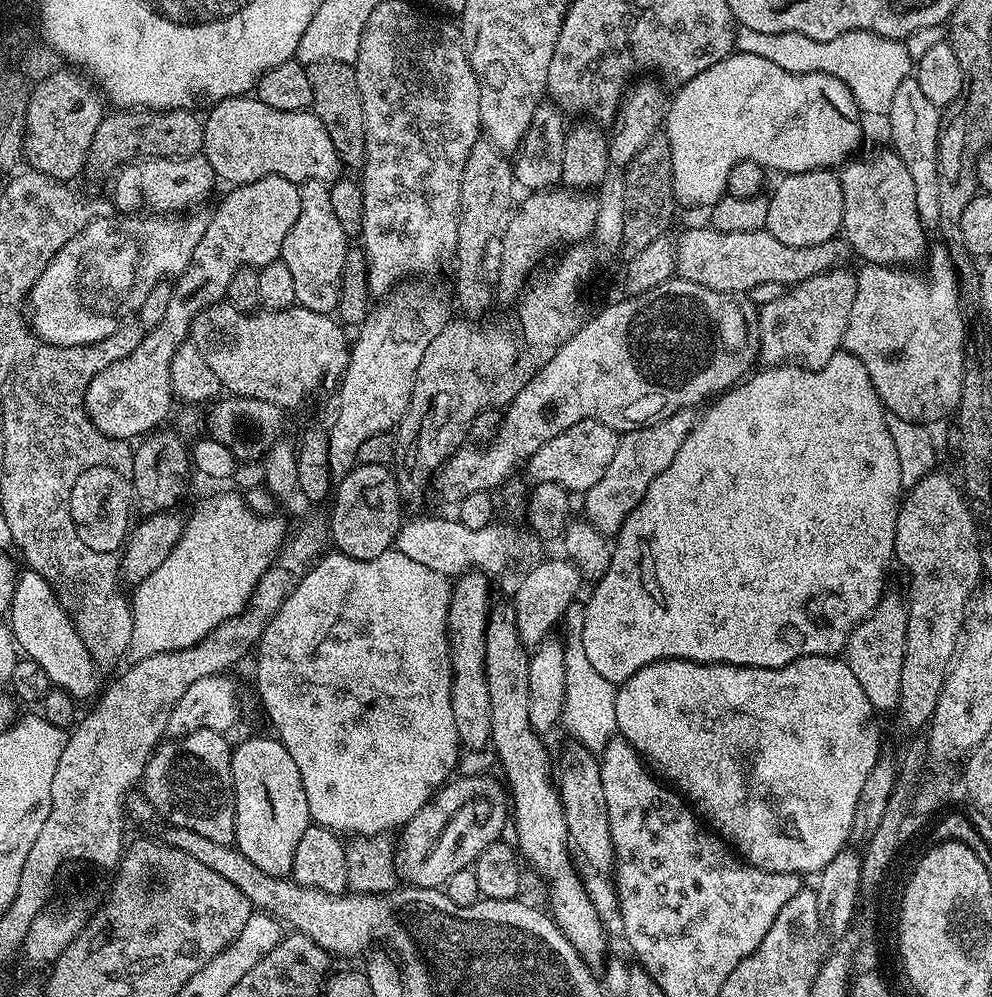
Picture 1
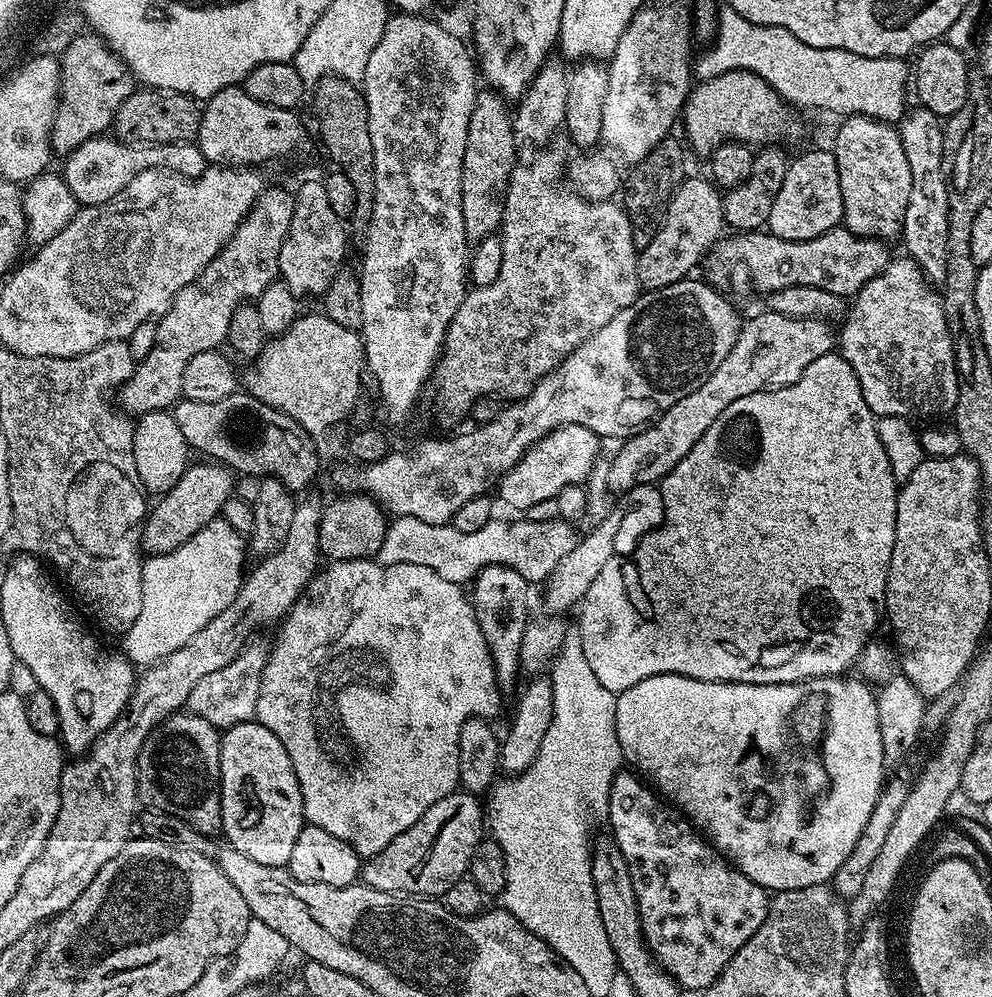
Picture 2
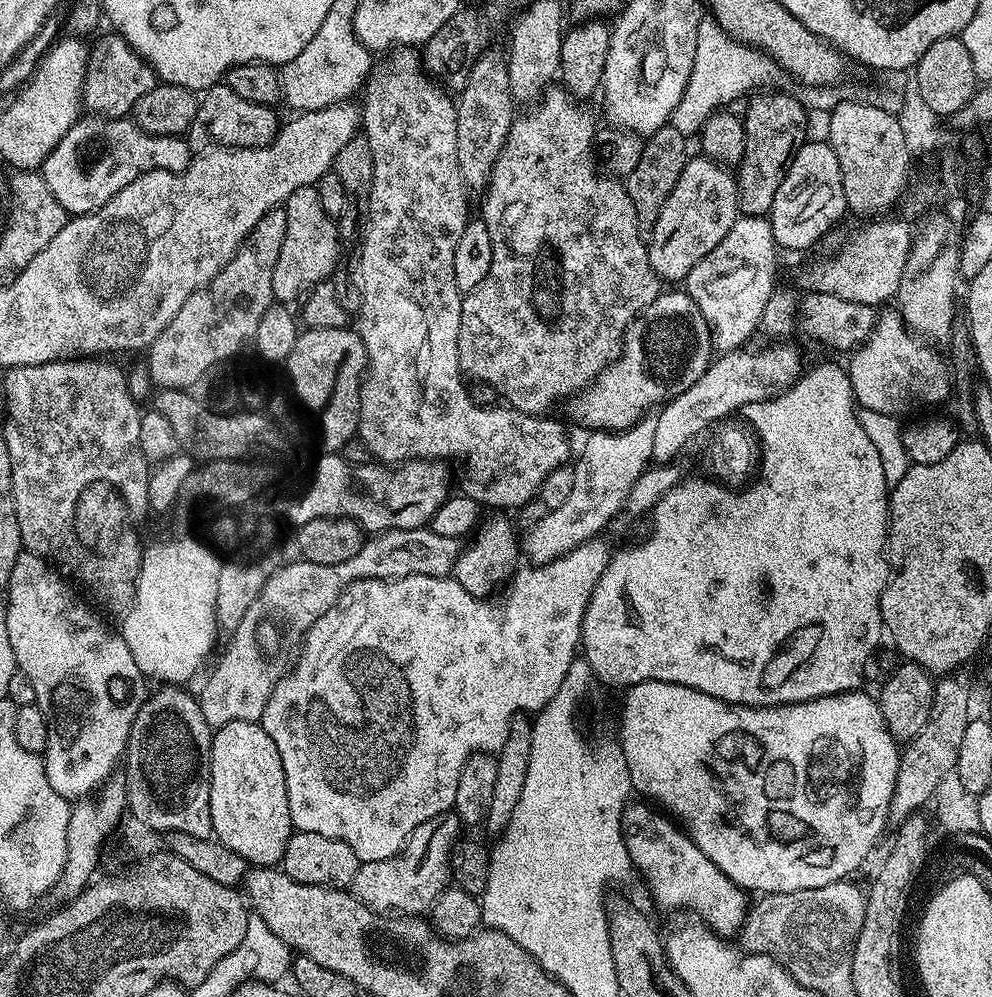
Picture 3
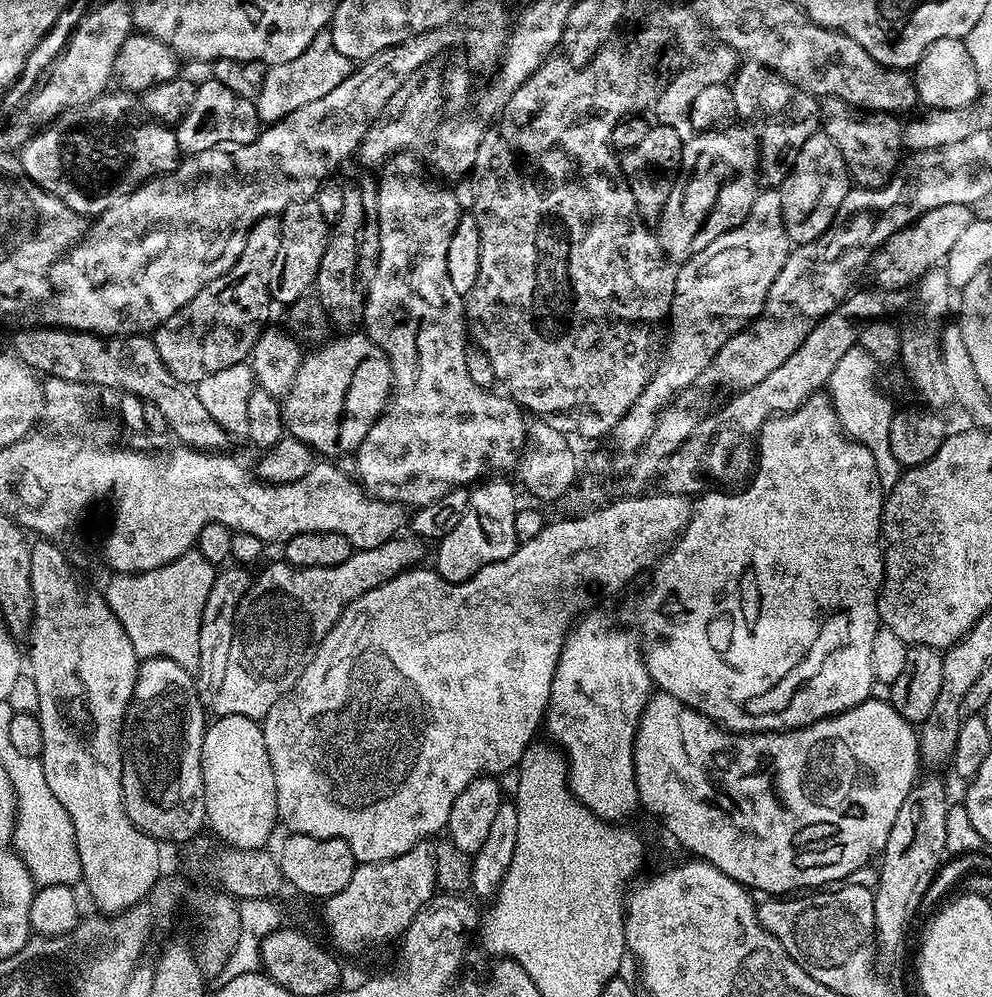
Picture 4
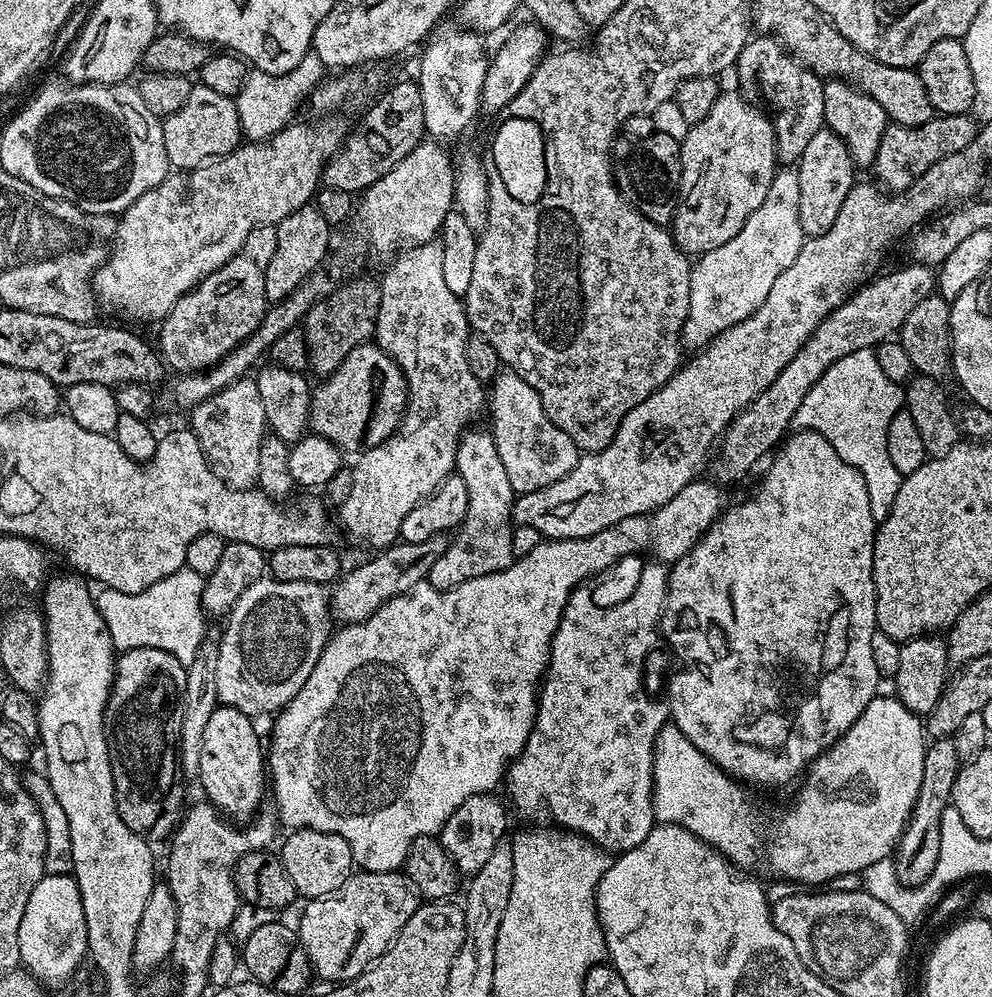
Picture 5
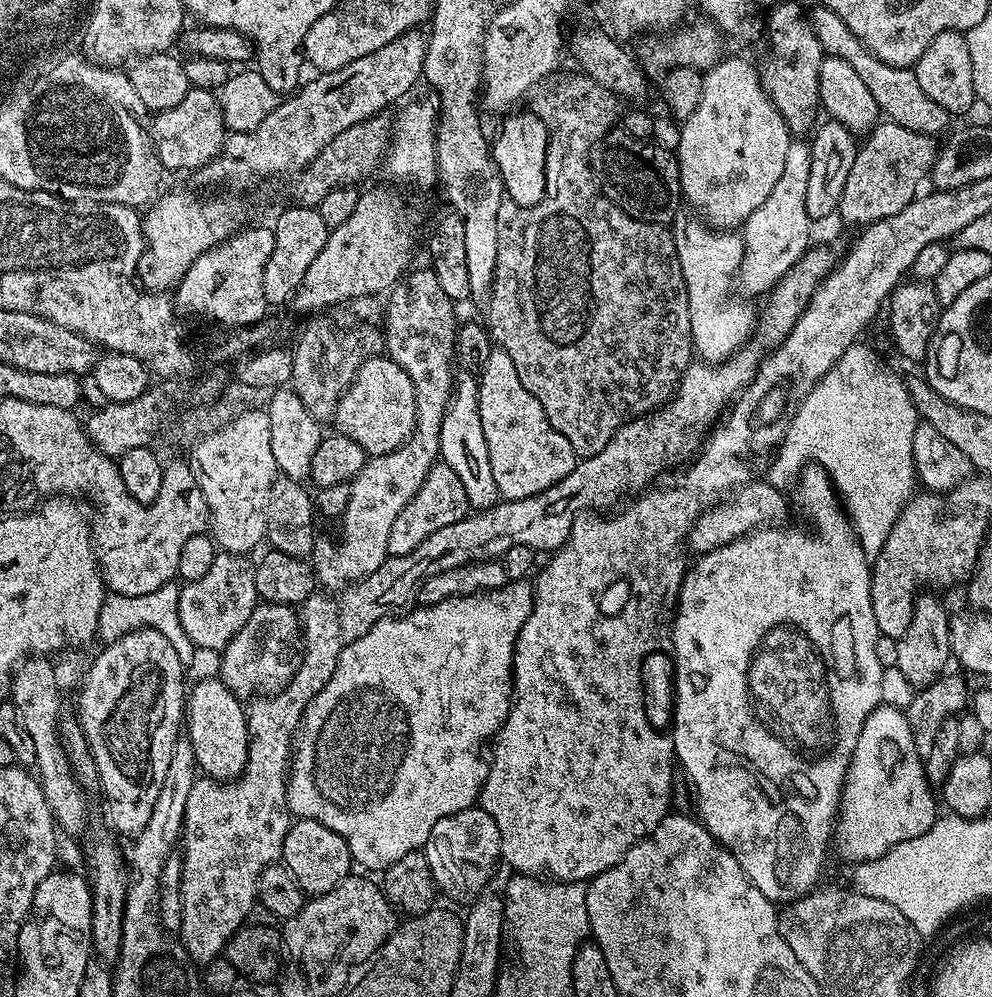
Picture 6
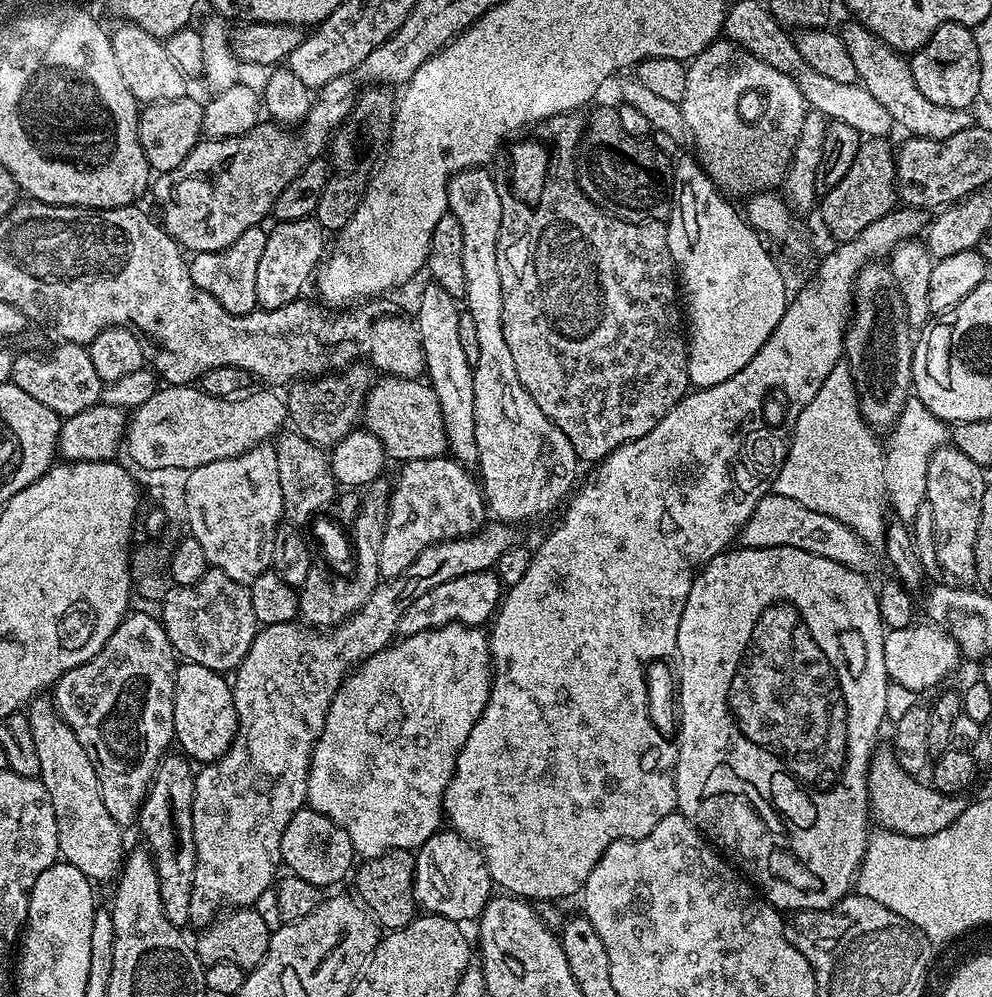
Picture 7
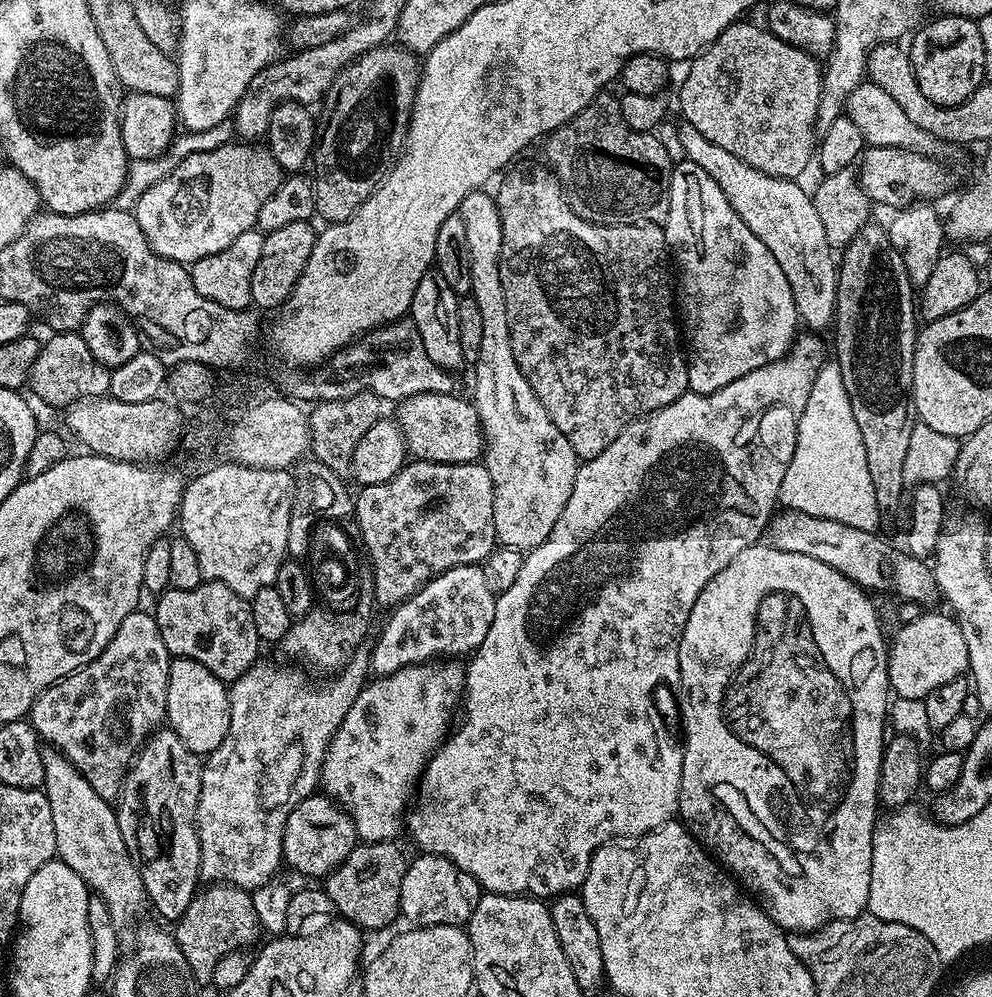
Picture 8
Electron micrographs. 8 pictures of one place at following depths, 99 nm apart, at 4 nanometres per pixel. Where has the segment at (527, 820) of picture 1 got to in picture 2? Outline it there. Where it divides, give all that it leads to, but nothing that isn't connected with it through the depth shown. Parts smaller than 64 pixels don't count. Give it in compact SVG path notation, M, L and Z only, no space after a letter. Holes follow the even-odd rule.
M501 564L486 566L470 584L472 609L476 615L478 626L486 638L486 646L490 650L490 658L494 662L496 680L504 690L508 690L508 687L515 682L516 675L521 675L522 672L520 667L522 638L530 623L528 591L530 591L528 580L522 578L522 574L518 574L518 570L510 570L510 566Z

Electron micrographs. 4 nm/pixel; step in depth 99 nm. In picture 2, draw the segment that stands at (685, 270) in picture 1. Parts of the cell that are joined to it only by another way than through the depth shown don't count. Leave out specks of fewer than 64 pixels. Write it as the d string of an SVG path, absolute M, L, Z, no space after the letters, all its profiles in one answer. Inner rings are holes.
M843 226L834 227L826 234L809 240L778 238L767 230L741 232L732 234L729 240L721 239L708 253L706 268L708 264L709 277L707 276L707 279L718 286L719 283L724 284L730 281L732 276L741 276L742 279L749 280L761 294L786 290L790 286L818 286L822 290L830 290L830 294L835 296L852 298L862 290L862 286L866 286L866 282L870 282L870 278L886 270L890 259L888 248L889 245L885 241L876 240L872 236L859 236Z

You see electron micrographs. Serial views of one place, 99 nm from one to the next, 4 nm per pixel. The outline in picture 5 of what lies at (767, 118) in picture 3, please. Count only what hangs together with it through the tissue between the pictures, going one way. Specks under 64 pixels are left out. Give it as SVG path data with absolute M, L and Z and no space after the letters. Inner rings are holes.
M756 34L749 38L746 46L742 46L742 54L738 54L735 72L736 80L740 83L740 95L771 117L776 135L777 161L784 166L799 164L802 150L806 150L810 138L825 127L825 81L815 76L772 34Z

